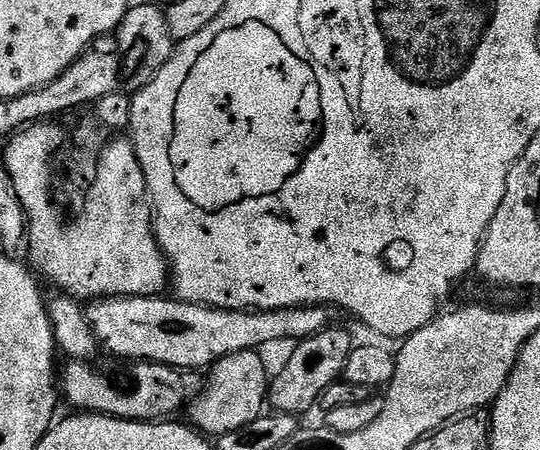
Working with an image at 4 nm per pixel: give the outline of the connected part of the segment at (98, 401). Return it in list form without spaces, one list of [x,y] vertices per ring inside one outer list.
[[[88,362],[67,363],[68,367],[62,370],[62,394],[70,405],[76,406],[77,411],[91,412],[94,414],[108,414],[112,418],[129,418],[131,422],[154,422],[157,420],[168,420],[185,409],[191,403],[192,399],[200,393],[202,389],[202,378],[199,373],[179,370],[173,366],[166,364],[158,364],[157,362],[138,362],[131,368],[132,370],[132,386],[128,386],[123,390],[120,386],[115,386],[106,375],[100,370],[95,370],[92,364]]]

